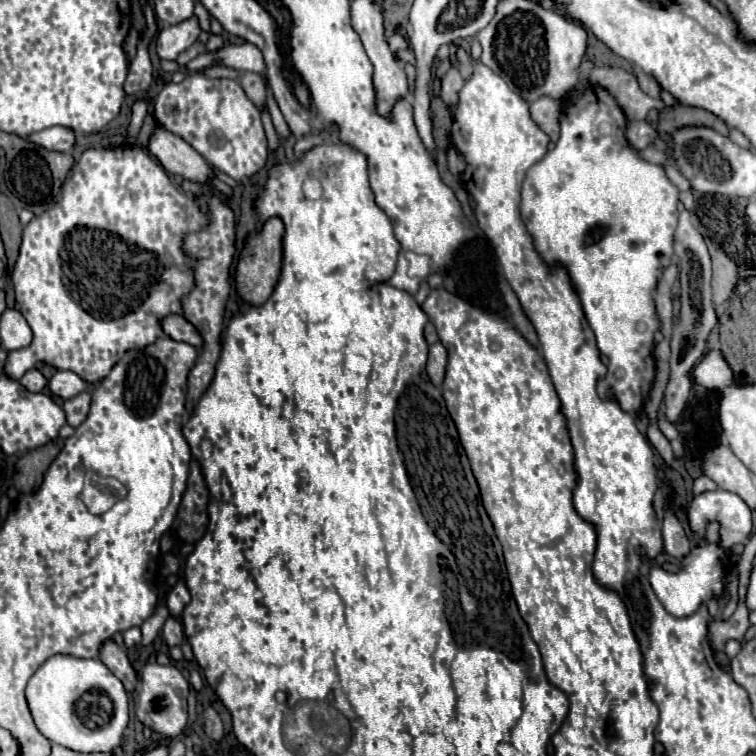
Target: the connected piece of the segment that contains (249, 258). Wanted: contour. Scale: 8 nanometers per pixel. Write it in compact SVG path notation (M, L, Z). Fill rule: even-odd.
M271 218L263 224L261 232L257 232L247 242L245 250L241 252L237 266L237 290L245 302L259 306L271 296L281 270L281 236L283 236L283 222L279 218Z

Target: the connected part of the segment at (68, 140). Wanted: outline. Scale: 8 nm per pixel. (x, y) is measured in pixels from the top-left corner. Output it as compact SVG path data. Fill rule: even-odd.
M47 128L47 130L41 130L41 132L29 134L27 140L31 140L33 144L43 146L47 150L71 152L71 148L75 144L75 134L67 132L67 128Z

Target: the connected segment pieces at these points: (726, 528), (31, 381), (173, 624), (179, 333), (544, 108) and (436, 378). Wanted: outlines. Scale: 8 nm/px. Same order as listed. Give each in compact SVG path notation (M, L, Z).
M727 490L703 492L695 496L689 504L687 516L693 532L701 532L707 520L717 520L721 524L723 548L745 544L753 530L753 514L749 506L737 494Z
M29 370L25 372L25 376L19 380L19 384L23 388L27 388L29 392L43 392L47 386L47 380L43 378L43 374L39 370Z
M169 616L165 620L163 638L165 638L167 646L181 646L181 642L183 642L183 626L181 626L181 622L177 618Z
M169 314L161 320L161 328L167 336L171 336L173 340L181 340L187 342L195 348L199 348L203 344L203 338L199 336L199 332L195 330L195 326L191 322L187 322L183 316L179 314Z
M541 96L531 104L531 118L543 128L543 132L549 134L551 142L559 140L559 102L551 96Z
M437 342L429 348L429 360L427 360L427 374L435 386L443 384L445 368L447 368L447 350L441 342Z

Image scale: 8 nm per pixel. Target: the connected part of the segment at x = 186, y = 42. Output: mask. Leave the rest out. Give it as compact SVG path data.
M193 16L191 20L185 20L183 24L167 26L157 36L157 54L161 60L177 60L177 56L189 48L197 36L199 36L199 24Z

